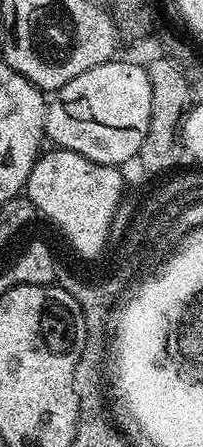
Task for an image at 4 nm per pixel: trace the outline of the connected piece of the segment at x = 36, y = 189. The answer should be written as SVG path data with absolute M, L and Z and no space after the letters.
M56 148L51 151L45 151L37 156L36 165L32 167L28 175L26 195L43 213L63 219L64 232L68 232L67 237L76 248L79 248L78 252L84 252L87 259L103 257L108 247L112 222L125 195L124 180L120 177L121 169L110 164L90 162L90 158L82 158L82 154L74 154L65 148Z

